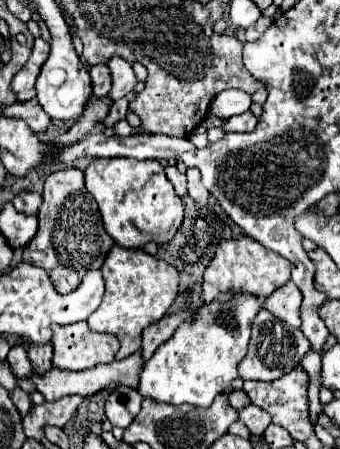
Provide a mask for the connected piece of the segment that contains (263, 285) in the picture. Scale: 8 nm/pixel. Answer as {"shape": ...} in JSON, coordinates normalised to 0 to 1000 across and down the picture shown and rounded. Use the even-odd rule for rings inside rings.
{"shape":[[[721,526],[703,535],[650,539],[597,615],[597,668],[603,677],[615,677],[644,650],[744,655],[785,664],[856,619],[856,601],[862,601],[856,584],[844,584],[832,570],[809,566],[803,557],[785,557],[744,530]]]}

